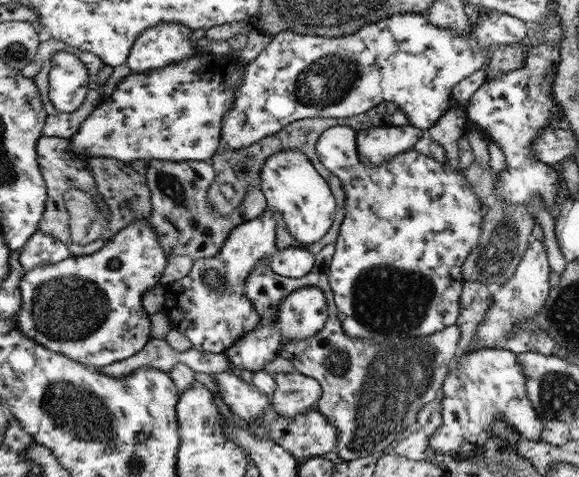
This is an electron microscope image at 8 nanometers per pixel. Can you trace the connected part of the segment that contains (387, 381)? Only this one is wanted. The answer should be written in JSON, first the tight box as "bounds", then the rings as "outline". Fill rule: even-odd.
{"bounds":[245,243,461,461],"outline":[[[334,243],[323,247],[314,255],[311,271],[299,278],[281,277],[273,273],[267,261],[261,261],[252,269],[245,288],[262,319],[269,321],[277,317],[281,303],[301,288],[311,286],[325,294],[329,305],[327,324],[316,336],[290,341],[286,345],[282,356],[291,361],[297,370],[272,374],[277,389],[270,401],[272,409],[285,417],[317,408],[337,428],[339,443],[334,456],[338,460],[353,461],[391,447],[389,443],[377,441],[393,441],[417,421],[417,413],[425,403],[442,395],[449,363],[455,359],[457,343],[460,343],[461,327],[454,324],[429,336],[397,338],[385,345],[350,337],[340,321],[339,307],[328,280],[335,252]]]}

